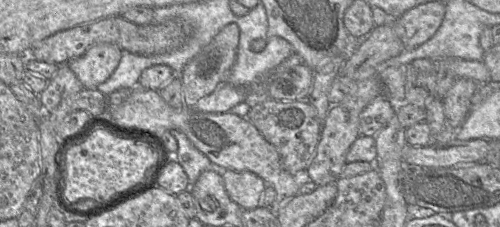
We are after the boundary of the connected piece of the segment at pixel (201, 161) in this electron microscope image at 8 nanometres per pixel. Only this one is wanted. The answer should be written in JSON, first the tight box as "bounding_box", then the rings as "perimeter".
{"bounding_box":[171,130,215,188],"perimeter":[[[172,130],[171,132],[178,143],[178,151],[173,159],[184,169],[190,188],[195,184],[202,172],[215,168],[214,164],[194,146],[184,133],[178,130]]]}

